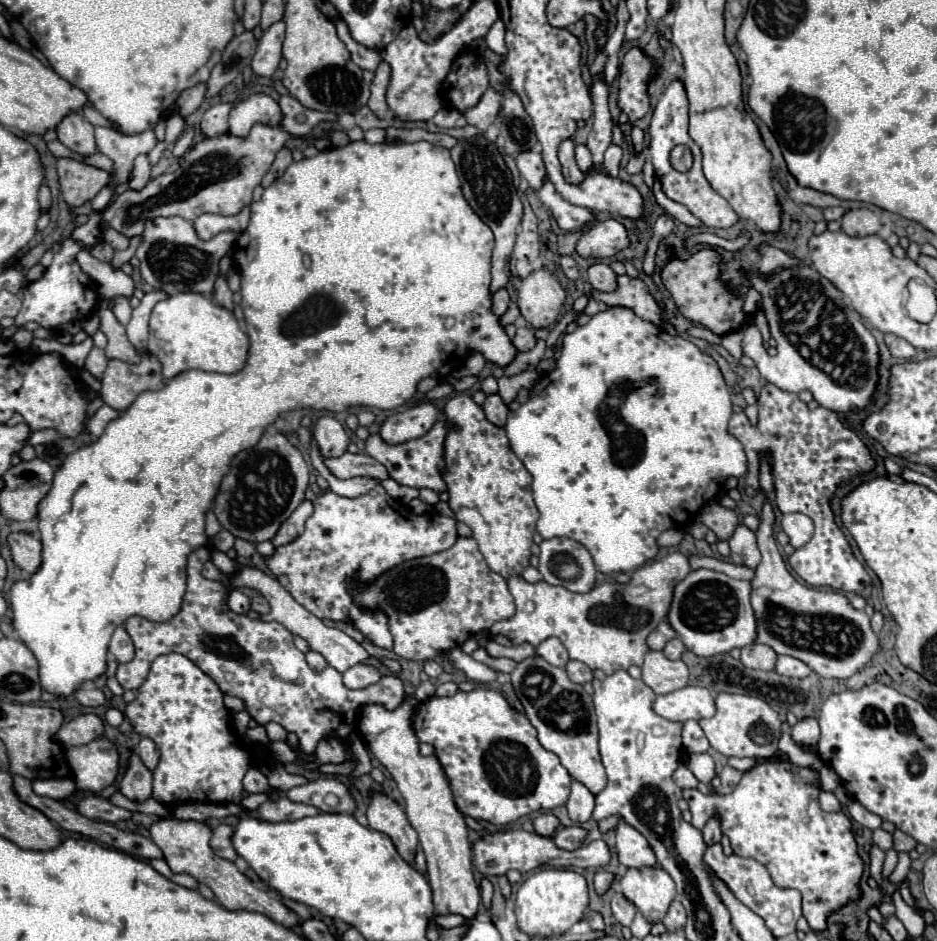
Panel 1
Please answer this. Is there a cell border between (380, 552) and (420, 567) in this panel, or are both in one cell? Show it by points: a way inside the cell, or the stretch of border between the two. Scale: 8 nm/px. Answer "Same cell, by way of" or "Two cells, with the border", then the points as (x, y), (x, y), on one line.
Two cells, with the border (375, 580), (407, 560), (422, 558), (443, 551)

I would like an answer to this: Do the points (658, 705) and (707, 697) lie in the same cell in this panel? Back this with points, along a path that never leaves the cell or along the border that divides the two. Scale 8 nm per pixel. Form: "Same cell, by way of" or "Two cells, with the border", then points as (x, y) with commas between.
Same cell, by way of (672, 710), (683, 698)

